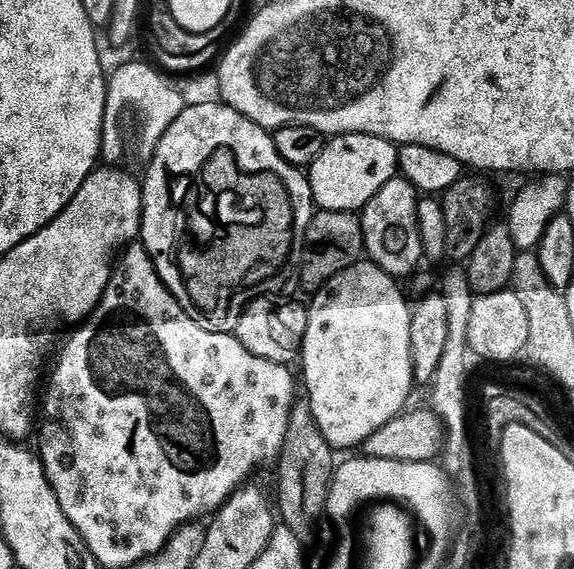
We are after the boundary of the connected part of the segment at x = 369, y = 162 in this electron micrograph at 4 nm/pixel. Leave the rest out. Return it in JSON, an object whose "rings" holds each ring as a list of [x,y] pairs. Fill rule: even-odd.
{"rings":[[[359,132],[333,137],[321,157],[312,165],[313,171],[315,170],[312,178],[313,191],[317,193],[322,189],[322,184],[326,184],[326,196],[316,196],[317,203],[324,206],[325,211],[330,214],[346,214],[354,210],[350,208],[357,209],[360,202],[365,202],[378,193],[378,188],[366,188],[366,180],[382,176],[382,172],[386,172],[386,164],[390,164],[392,171],[398,172],[398,157],[392,151],[390,141],[379,136],[365,136]],[[346,176],[354,176],[354,188],[358,188],[358,180],[362,180],[362,192],[346,188]]]}

